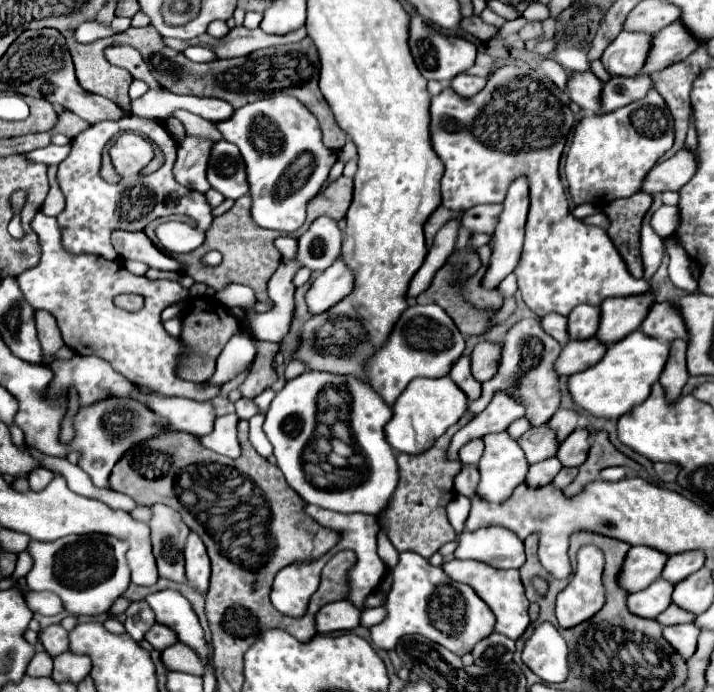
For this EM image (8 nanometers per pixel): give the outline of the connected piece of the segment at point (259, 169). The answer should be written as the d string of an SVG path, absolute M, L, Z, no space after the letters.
M278 93L236 109L232 119L218 123L218 129L222 131L226 141L234 143L240 149L246 163L246 179L252 197L250 213L254 223L264 229L276 229L284 233L296 231L306 219L306 205L310 197L318 193L322 183L328 179L330 167L336 163L336 153L322 145L322 133L316 117L298 99L286 93Z

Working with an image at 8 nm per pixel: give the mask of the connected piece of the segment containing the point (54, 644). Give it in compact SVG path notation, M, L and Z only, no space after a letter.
M50 625L40 631L40 641L44 645L44 651L50 657L58 657L60 653L68 651L68 633L60 625Z

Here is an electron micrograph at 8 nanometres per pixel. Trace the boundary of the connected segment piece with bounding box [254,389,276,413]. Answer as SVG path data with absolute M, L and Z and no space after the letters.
M266 389L266 393L260 393L260 395L254 399L254 403L256 403L256 407L258 407L260 413L266 413L266 411L268 411L268 405L272 403L274 395L276 395L276 393L274 393L272 389Z

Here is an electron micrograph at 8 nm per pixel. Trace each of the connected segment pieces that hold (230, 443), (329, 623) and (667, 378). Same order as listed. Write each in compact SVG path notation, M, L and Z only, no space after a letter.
M236 413L220 416L214 423L214 431L209 435L200 437L206 449L212 449L226 457L240 457L240 443L237 439L237 424L239 418Z
M334 601L324 605L316 613L316 631L318 633L330 633L340 629L354 629L358 627L360 611L350 601Z
M672 341L670 343L670 357L662 369L660 375L660 383L666 391L666 395L670 397L670 401L674 401L676 397L680 397L682 387L688 381L688 369L686 369L686 341Z

